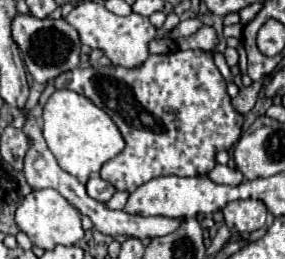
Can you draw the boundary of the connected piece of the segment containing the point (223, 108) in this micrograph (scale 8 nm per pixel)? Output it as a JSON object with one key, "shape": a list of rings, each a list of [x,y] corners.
{"shape":[[[171,51],[167,55],[149,55],[139,67],[127,69],[119,65],[87,67],[67,71],[55,79],[56,89],[69,89],[91,99],[103,109],[119,127],[125,149],[101,167],[101,177],[109,181],[117,191],[133,193],[149,179],[163,175],[207,175],[215,167],[215,155],[231,149],[243,125],[243,115],[235,111],[231,97],[227,95],[227,83],[213,63],[213,57],[205,51]]]}

